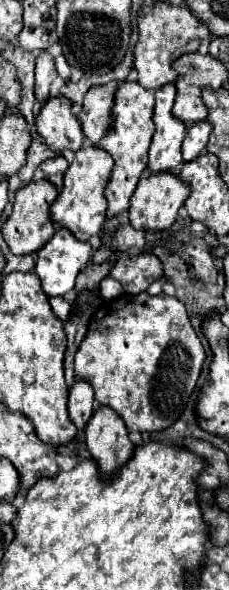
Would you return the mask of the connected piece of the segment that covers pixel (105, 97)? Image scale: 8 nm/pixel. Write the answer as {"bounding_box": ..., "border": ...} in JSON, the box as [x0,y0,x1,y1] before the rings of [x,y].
{"bounding_box":[79,82,119,144],"border":[[[109,82],[105,86],[91,86],[83,98],[83,108],[79,112],[79,122],[85,132],[85,136],[95,144],[99,142],[111,120],[111,108],[113,108],[113,92],[119,82]]]}

